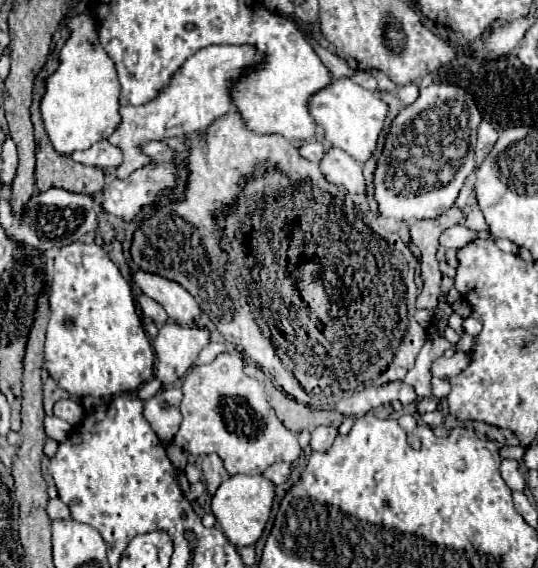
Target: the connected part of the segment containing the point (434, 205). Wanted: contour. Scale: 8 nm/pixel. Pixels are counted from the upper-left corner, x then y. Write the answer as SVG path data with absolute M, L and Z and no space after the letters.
M433 83L391 123L375 171L375 199L381 217L399 221L435 219L451 209L463 181L475 169L475 141L481 113L473 97L459 85Z

